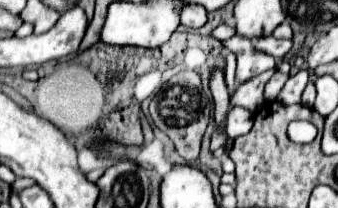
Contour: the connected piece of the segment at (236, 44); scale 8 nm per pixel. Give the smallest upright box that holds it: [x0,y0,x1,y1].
[223,35,276,83]

